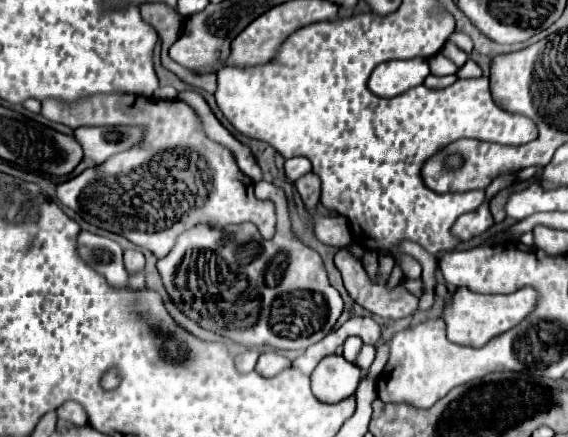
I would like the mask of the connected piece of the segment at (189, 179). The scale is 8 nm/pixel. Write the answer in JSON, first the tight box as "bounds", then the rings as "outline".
{"bounds":[41,95,274,257],"outline":[[[101,95],[89,97],[89,101],[81,101],[81,105],[43,101],[41,115],[65,125],[147,127],[141,145],[57,185],[57,199],[79,213],[87,223],[119,233],[157,257],[165,257],[175,245],[175,239],[197,223],[231,225],[251,221],[259,227],[264,239],[274,236],[273,203],[253,195],[253,181],[241,173],[233,155],[223,145],[205,137],[199,117],[183,101],[147,101],[139,95]]]}

